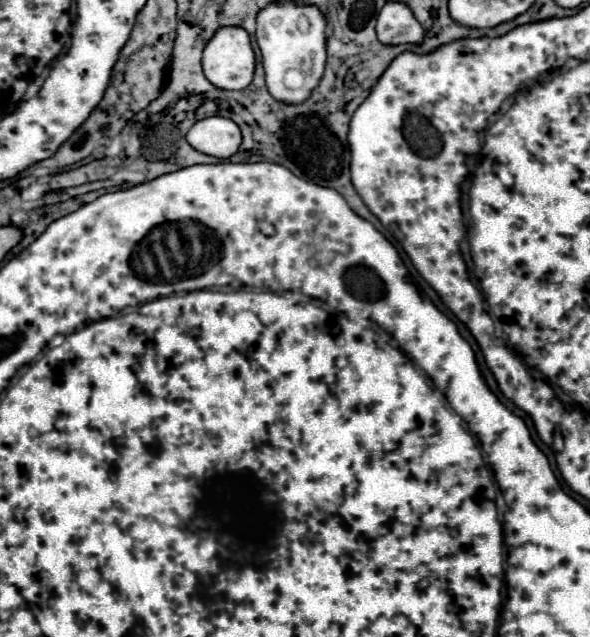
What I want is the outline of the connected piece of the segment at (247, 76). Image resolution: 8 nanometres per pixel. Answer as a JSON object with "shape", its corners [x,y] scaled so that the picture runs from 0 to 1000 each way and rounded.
{"shape":[[[381,41],[368,47],[368,53],[351,66],[344,78],[344,113],[347,122],[375,138],[375,141],[412,141],[429,126],[429,107],[432,107],[432,85],[422,66],[422,57],[412,44]]]}

